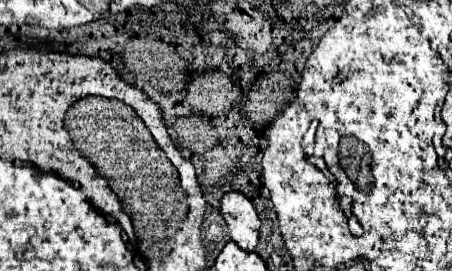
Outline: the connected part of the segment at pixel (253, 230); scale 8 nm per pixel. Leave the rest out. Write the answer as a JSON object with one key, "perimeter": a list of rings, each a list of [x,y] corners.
{"perimeter":[[[231,190],[219,200],[219,212],[229,226],[231,240],[243,250],[253,252],[259,240],[261,222],[249,198],[245,198],[241,192]]]}

